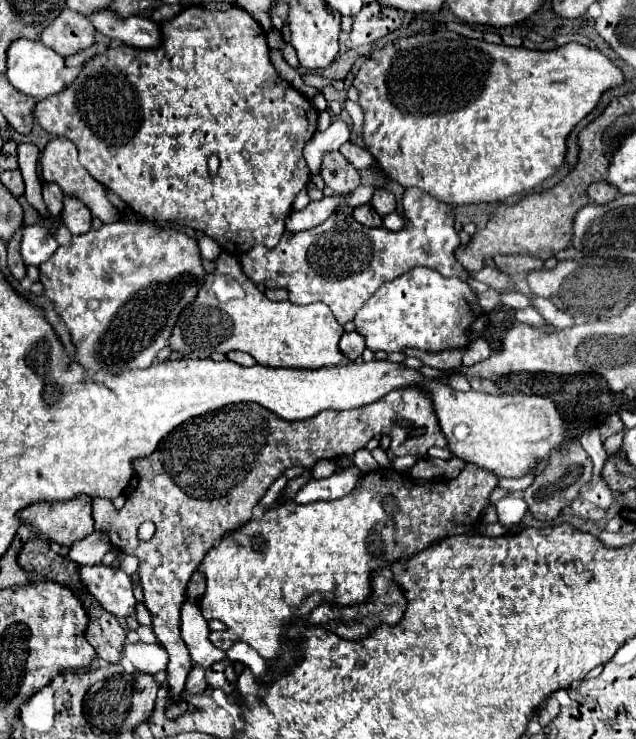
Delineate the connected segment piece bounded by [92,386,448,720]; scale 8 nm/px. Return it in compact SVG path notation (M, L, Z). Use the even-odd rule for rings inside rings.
M400 388L390 394L386 394L382 400L362 406L358 410L324 410L312 418L286 422L278 418L274 412L266 410L260 404L254 402L240 402L230 404L220 410L202 414L198 418L186 420L182 426L172 430L156 448L154 454L134 460L132 470L138 480L138 486L126 496L126 504L116 510L110 500L94 498L92 504L92 516L95 530L102 530L108 534L112 546L124 554L136 556L140 560L140 584L144 590L144 606L152 614L152 628L158 638L158 642L166 648L170 662L168 662L168 686L172 690L172 704L168 706L168 718L176 718L184 714L184 710L192 708L186 704L178 694L184 692L184 682L188 672L192 670L192 660L188 656L188 650L184 648L184 640L180 638L180 608L186 596L186 584L194 570L198 568L204 554L228 532L240 528L246 524L252 516L252 508L258 504L258 500L266 494L266 490L274 484L274 480L288 468L288 466L300 466L300 468L312 468L318 460L338 460L344 456L352 456L356 450L368 444L370 438L378 434L388 434L394 440L394 454L396 456L418 456L424 458L428 454L428 448L440 446L446 448L446 438L438 426L438 420L432 412L430 400L424 396L418 388ZM146 520L152 520L156 524L156 534L150 540L138 538L138 526Z

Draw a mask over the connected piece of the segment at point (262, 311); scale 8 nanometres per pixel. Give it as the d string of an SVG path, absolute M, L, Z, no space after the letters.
M220 254L216 264L216 274L234 276L242 284L246 296L242 300L218 302L210 290L212 274L208 274L196 300L180 314L180 320L168 342L172 350L180 352L184 358L192 358L192 354L196 354L196 358L208 358L210 352L226 354L230 350L240 350L250 354L262 366L300 370L338 366L344 362L344 354L338 346L342 326L336 322L332 310L326 304L316 302L296 306L290 302L272 302L242 272L236 256Z

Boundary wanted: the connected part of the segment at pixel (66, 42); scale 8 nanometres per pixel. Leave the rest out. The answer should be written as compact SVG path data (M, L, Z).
M64 8L58 18L44 28L40 40L60 56L70 56L94 44L94 26L84 14Z

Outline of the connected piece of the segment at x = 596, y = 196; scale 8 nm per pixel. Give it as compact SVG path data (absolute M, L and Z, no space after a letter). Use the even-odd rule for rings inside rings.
M604 180L602 182L594 182L588 188L588 196L596 204L606 204L606 202L610 202L610 200L614 200L618 196L618 188L614 184L608 184L608 182L604 184Z

